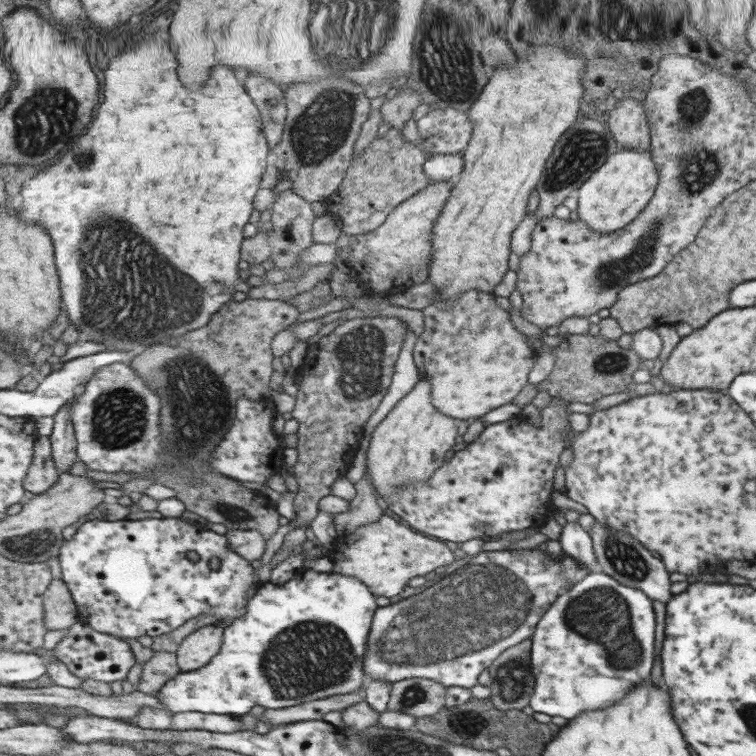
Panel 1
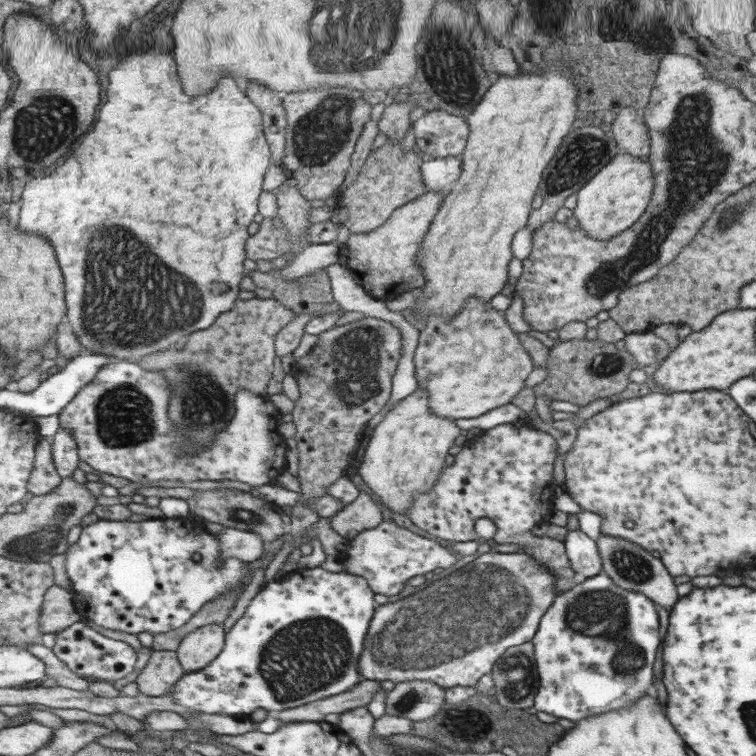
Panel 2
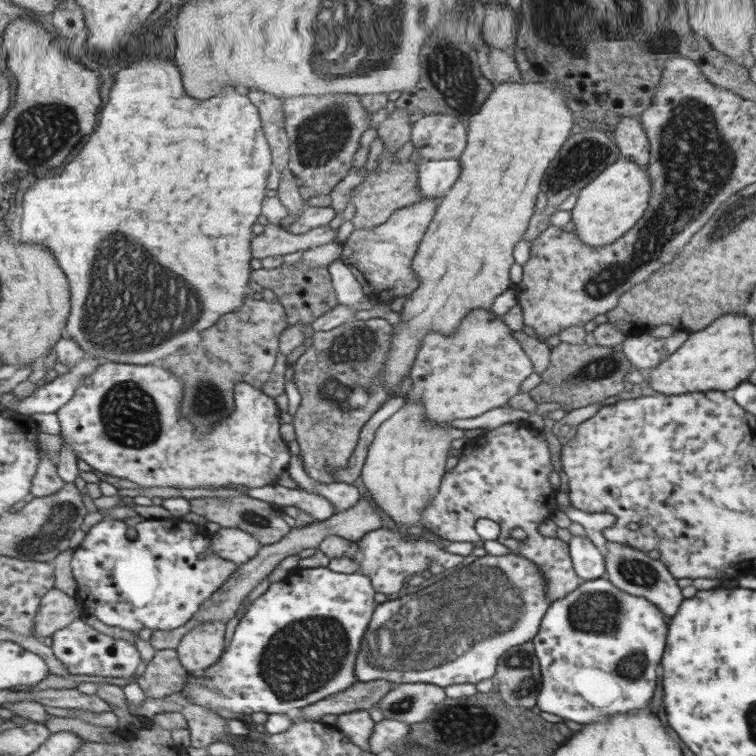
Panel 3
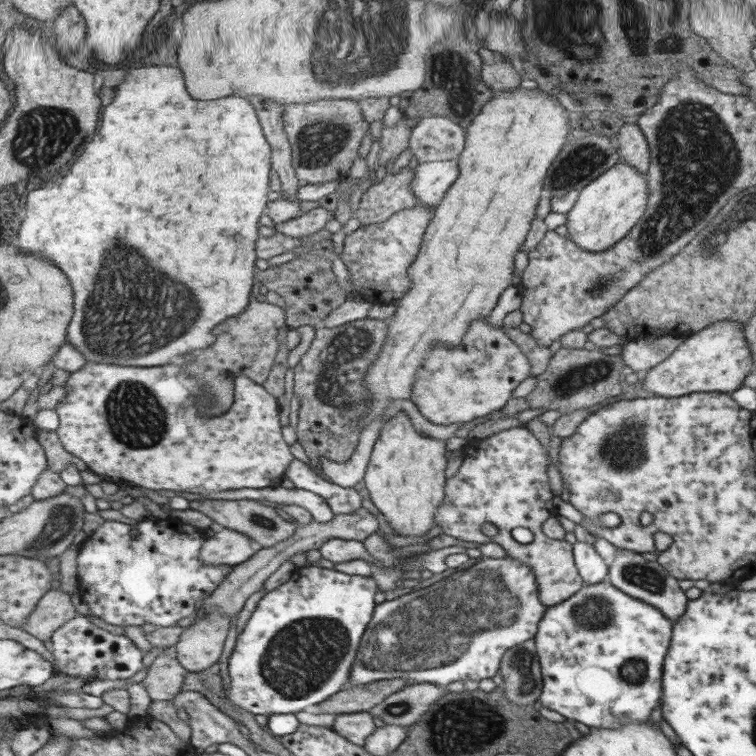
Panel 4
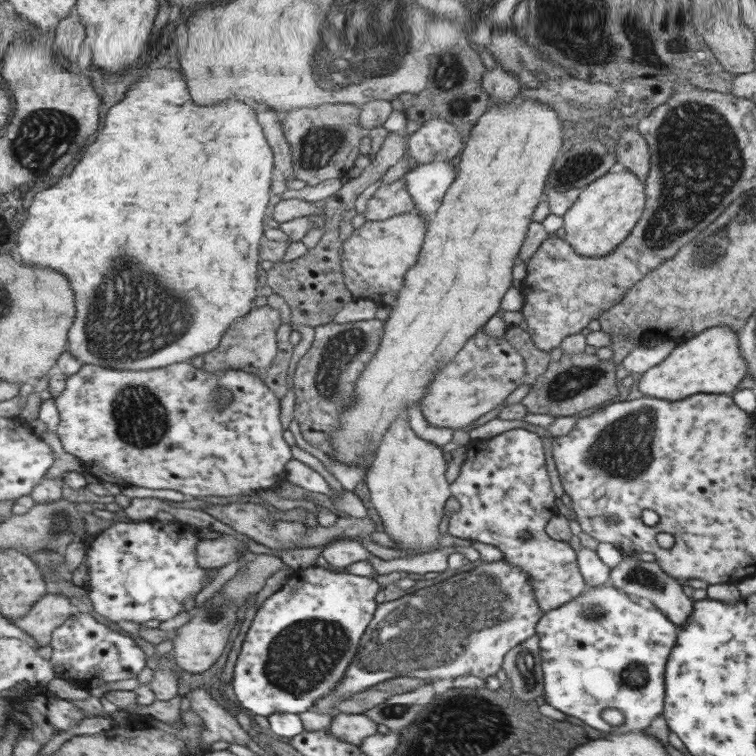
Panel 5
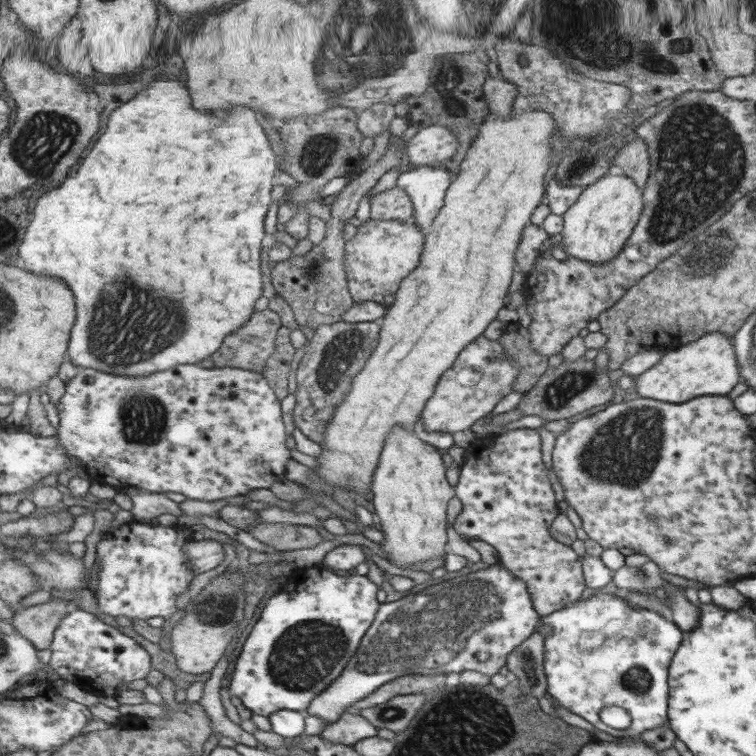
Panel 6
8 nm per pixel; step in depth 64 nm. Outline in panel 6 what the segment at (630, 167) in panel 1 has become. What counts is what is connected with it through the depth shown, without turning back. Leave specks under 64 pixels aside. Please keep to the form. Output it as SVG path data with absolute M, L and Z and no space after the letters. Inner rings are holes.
M625 173L603 175L594 184L585 187L578 200L562 215L562 245L566 253L590 263L602 264L614 260L623 251L626 240L630 240L632 230L642 215L643 189Z

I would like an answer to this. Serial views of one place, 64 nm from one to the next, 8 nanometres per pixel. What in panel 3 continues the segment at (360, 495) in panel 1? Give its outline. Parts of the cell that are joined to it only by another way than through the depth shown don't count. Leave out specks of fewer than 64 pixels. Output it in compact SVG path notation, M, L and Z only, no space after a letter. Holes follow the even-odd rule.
M360 499L354 508L348 509L347 511L336 512L330 518L323 521L311 522L308 525L298 526L293 528L288 535L285 536L280 542L272 545L265 545L260 551L257 558L246 562L246 564L240 564L240 570L224 582L224 586L210 598L202 604L202 608L194 614L194 618L186 624L186 626L180 626L176 630L158 630L155 631L152 638L151 644L159 650L166 649L178 649L184 636L190 631L206 622L216 622L218 620L228 622L232 618L236 618L238 610L242 608L242 602L246 600L246 597L250 596L252 590L256 590L256 586L266 580L274 569L279 565L284 558L292 556L304 550L304 548L318 548L322 540L326 535L336 535L352 542L358 542L366 533L376 530L382 526L382 518L378 512L374 511L372 504L367 500Z

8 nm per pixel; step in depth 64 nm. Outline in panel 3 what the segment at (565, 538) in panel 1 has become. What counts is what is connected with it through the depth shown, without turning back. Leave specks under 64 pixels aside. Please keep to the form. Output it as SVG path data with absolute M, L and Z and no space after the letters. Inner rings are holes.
M572 535L569 548L578 576L587 581L606 576L603 553L588 537Z

